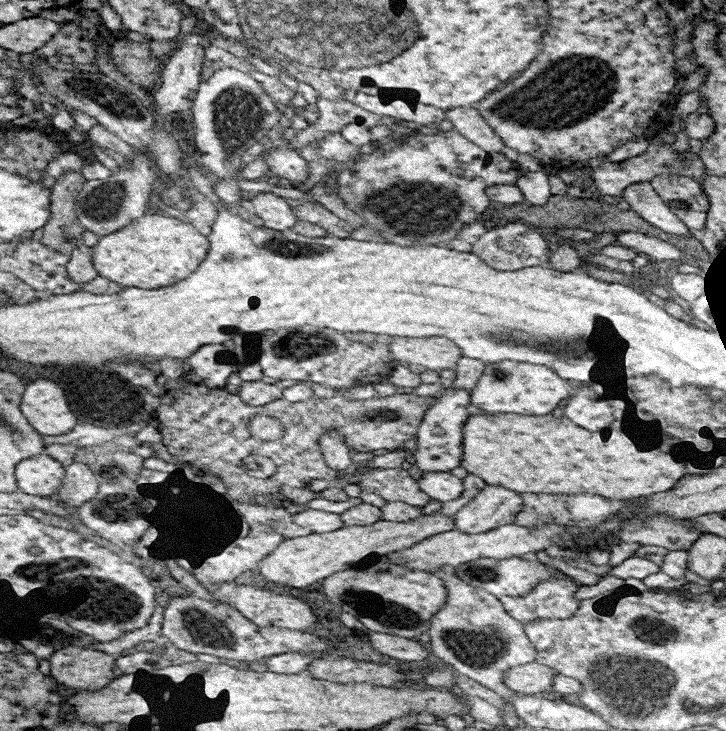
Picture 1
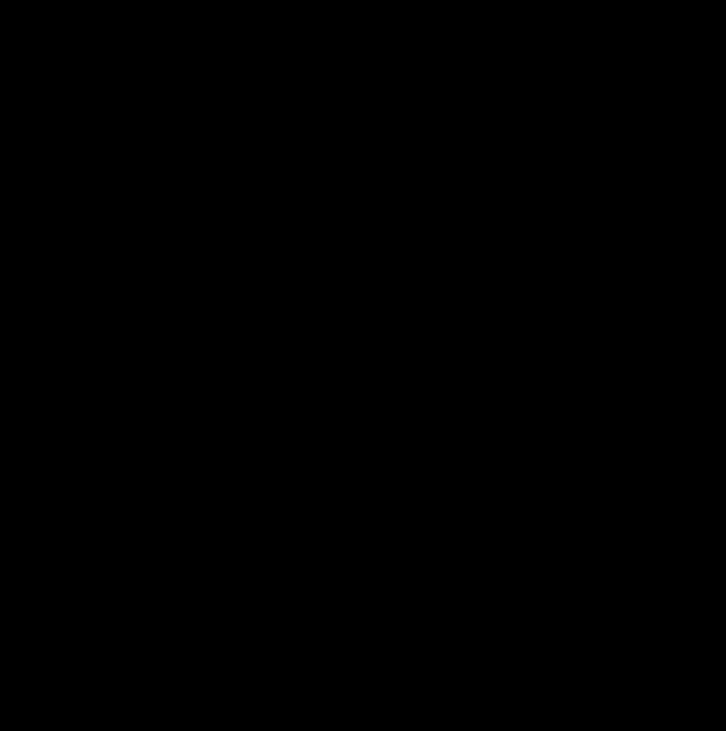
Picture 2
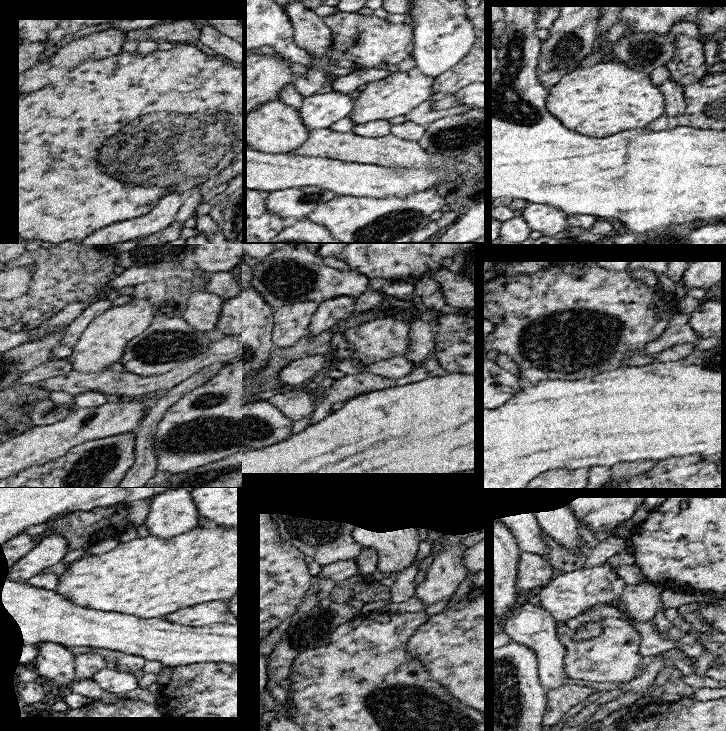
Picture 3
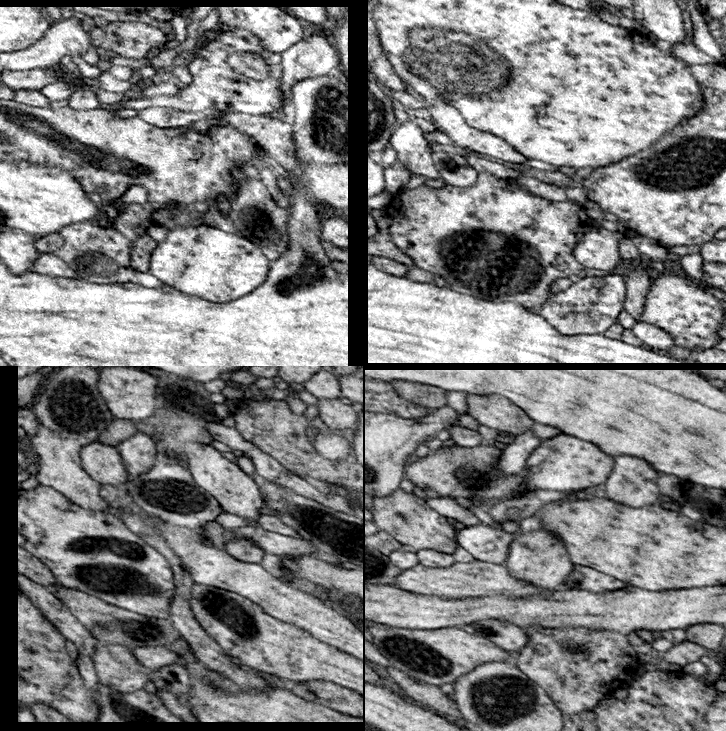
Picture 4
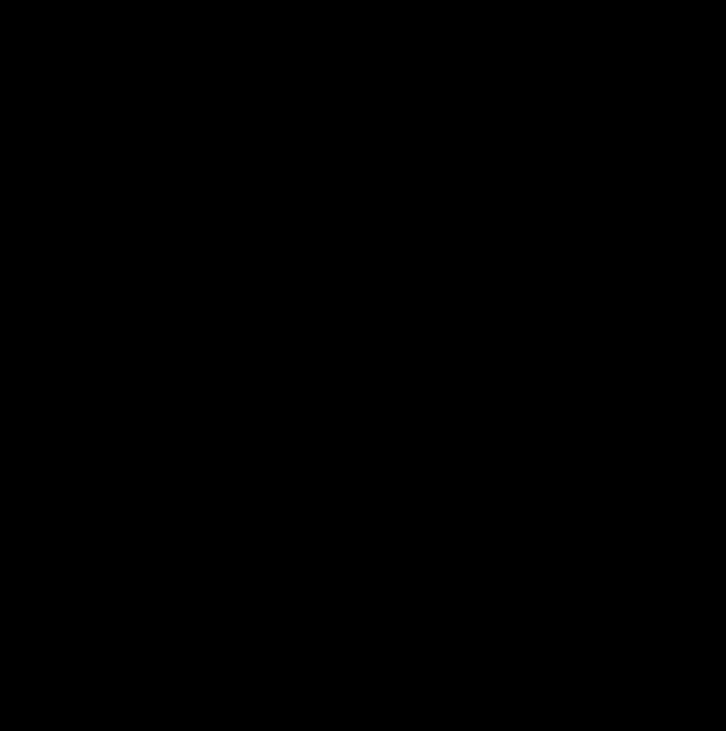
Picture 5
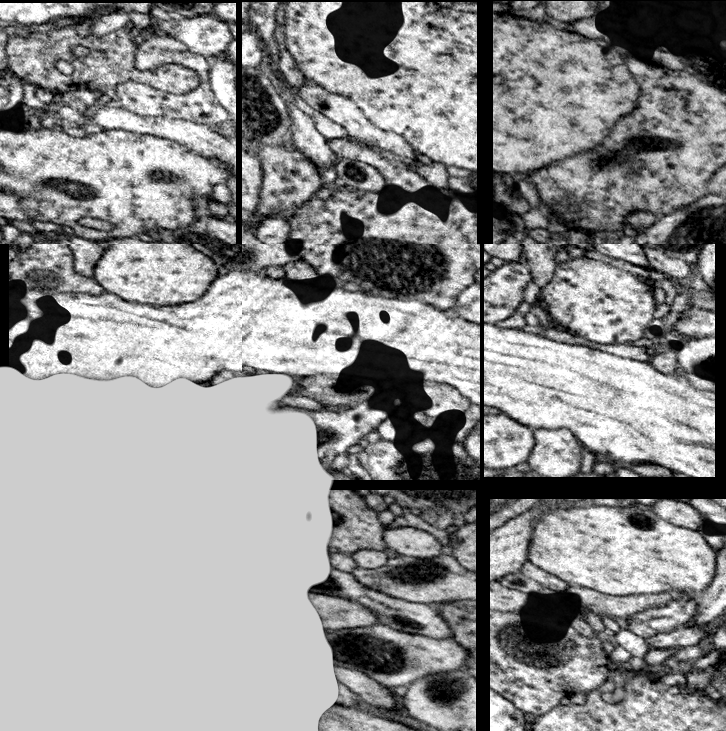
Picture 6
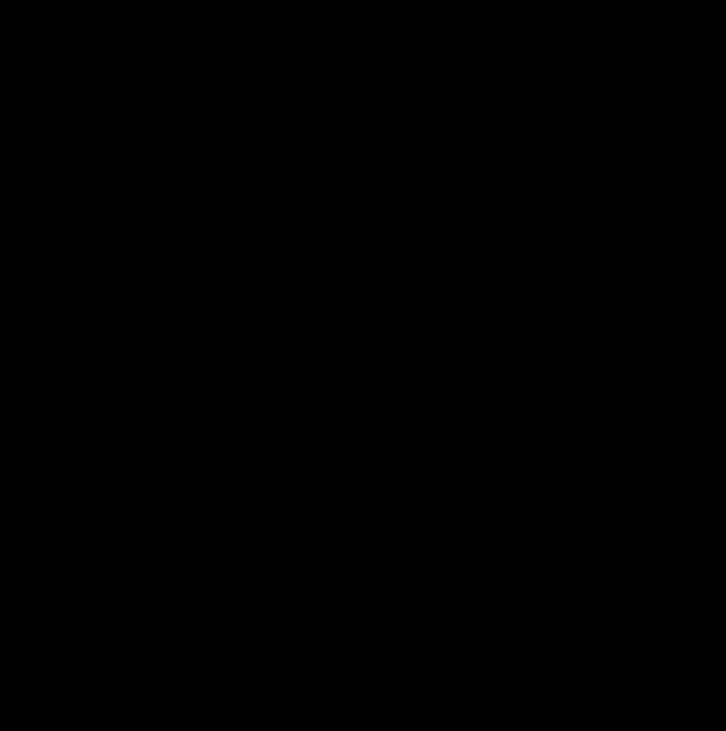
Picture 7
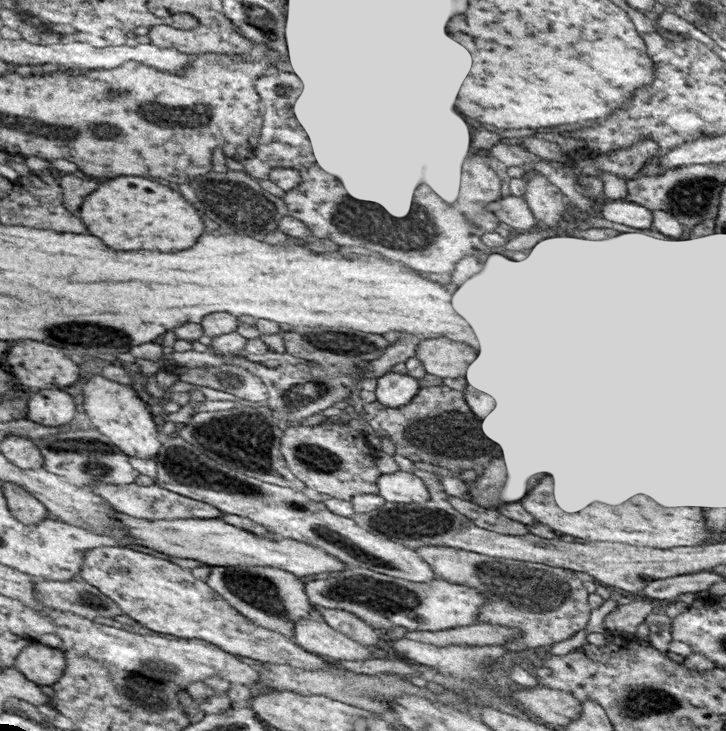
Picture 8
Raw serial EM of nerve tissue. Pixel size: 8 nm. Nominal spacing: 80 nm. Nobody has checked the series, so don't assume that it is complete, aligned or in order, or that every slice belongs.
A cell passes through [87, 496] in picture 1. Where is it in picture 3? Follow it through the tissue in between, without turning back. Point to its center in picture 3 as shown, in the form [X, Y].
[203, 309]

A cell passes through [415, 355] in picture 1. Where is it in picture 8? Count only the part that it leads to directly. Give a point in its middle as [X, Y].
[448, 359]

